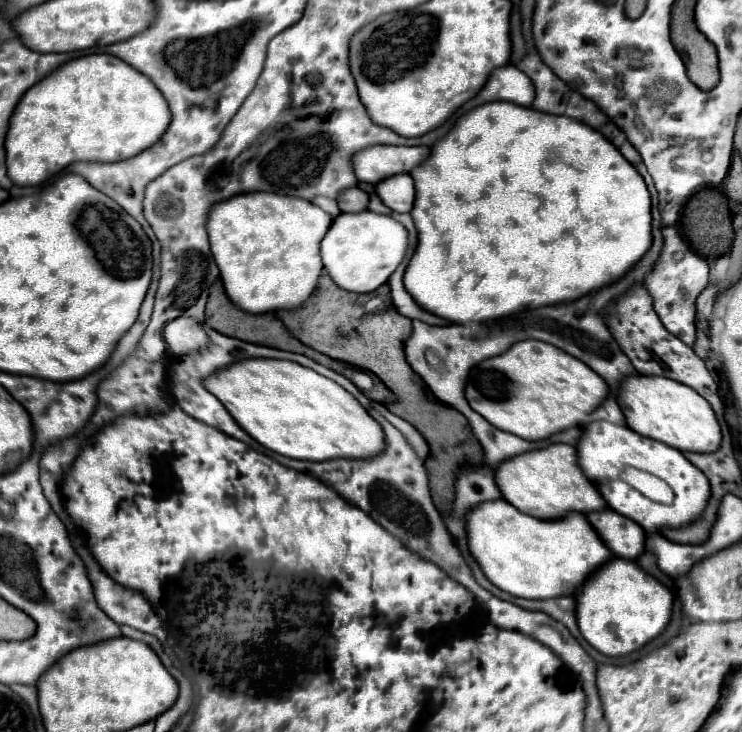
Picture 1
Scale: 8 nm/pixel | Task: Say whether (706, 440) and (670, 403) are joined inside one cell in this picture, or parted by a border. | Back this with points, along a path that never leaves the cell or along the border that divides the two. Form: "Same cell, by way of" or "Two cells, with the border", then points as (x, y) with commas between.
Same cell, by way of (692, 421)

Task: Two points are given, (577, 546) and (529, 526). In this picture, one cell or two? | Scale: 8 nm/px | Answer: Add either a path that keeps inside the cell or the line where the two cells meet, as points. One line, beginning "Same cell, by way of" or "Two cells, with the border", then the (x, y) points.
Same cell, by way of (554, 533)

